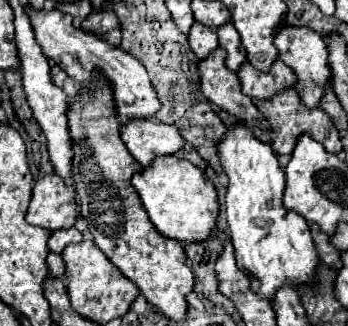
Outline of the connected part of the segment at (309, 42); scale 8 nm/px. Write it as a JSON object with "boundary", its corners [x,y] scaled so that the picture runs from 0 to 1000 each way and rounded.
{"boundary":[[[819,80],[796,98],[790,110],[790,141],[802,153],[802,178],[848,221],[848,233],[859,239],[848,276],[865,294],[871,319],[882,331],[917,331],[922,294],[934,264],[951,252],[951,202],[945,202],[945,153],[934,123],[899,98],[894,86],[842,86],[842,80]]]}

